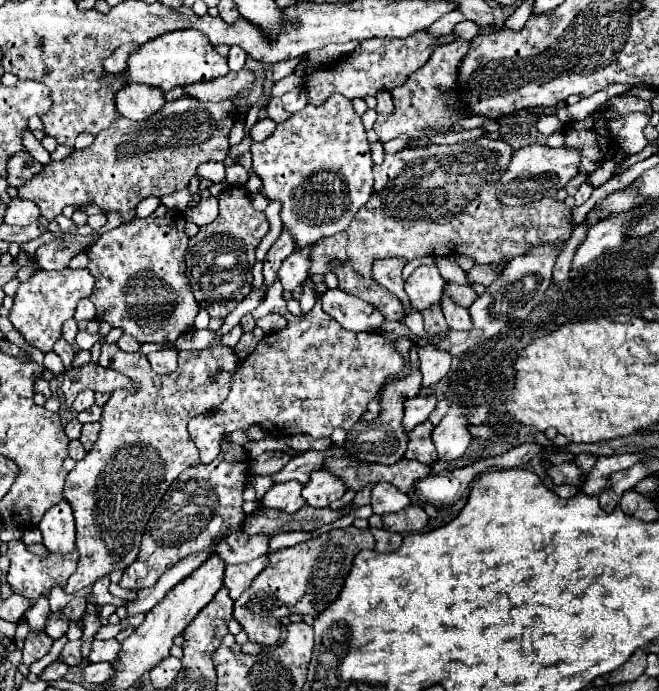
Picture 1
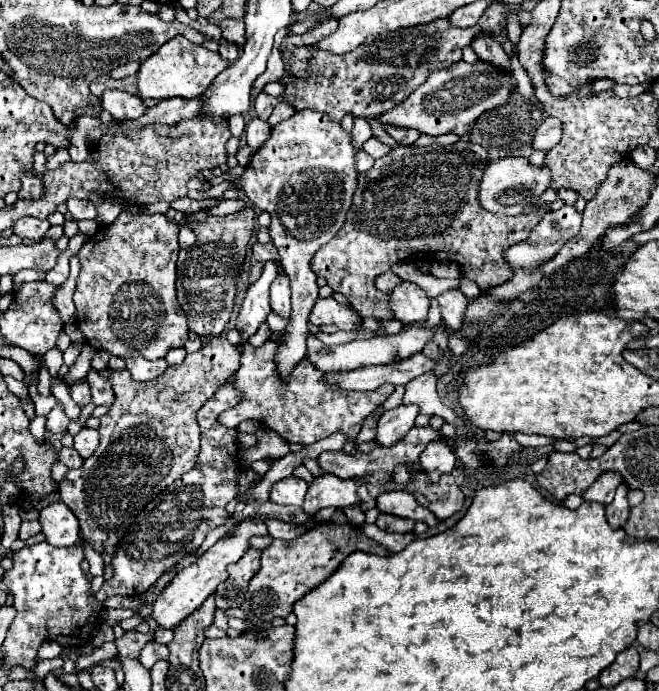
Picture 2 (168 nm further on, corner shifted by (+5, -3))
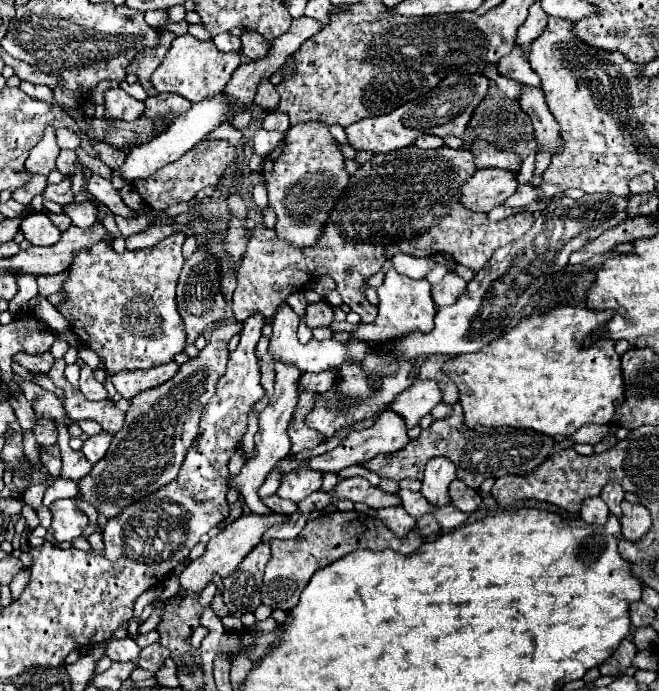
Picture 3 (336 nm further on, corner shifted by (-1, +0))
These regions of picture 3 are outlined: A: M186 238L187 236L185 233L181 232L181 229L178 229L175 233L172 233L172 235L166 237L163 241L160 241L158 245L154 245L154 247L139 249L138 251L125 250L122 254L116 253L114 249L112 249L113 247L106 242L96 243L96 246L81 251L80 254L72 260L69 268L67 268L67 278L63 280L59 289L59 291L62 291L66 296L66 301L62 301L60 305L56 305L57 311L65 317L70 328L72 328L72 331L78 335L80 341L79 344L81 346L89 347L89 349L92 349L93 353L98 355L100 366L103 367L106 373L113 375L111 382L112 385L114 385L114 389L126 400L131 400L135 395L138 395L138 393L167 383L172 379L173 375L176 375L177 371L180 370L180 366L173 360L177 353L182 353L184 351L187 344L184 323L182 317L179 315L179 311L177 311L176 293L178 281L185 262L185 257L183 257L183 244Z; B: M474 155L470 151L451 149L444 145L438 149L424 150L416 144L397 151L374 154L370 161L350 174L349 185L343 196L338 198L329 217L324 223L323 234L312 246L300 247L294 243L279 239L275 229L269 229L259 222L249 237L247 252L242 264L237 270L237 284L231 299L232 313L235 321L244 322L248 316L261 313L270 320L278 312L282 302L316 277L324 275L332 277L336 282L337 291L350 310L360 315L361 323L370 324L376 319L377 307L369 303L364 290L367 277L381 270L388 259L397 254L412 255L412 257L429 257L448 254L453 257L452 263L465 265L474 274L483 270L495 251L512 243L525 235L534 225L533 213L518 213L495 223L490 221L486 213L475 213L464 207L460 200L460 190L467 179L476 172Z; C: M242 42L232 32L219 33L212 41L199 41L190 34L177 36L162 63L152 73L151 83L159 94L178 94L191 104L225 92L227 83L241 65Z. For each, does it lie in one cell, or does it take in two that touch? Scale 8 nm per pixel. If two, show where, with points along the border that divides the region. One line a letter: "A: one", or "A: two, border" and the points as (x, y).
A: two, border (173, 361), (158, 364), (147, 369), (121, 370), (113, 375)
B: one
C: two, border (213, 40), (220, 50), (240, 52)

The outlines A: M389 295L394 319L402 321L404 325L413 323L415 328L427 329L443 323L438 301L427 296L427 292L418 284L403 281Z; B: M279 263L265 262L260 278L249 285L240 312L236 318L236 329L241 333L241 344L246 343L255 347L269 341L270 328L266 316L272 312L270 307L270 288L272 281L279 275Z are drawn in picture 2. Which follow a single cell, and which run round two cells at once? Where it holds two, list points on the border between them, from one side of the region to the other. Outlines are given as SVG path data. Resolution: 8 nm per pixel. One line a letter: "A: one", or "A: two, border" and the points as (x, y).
A: two, border (430, 298), (426, 318), (413, 323)
B: two, border (265, 321), (255, 330), (248, 340)

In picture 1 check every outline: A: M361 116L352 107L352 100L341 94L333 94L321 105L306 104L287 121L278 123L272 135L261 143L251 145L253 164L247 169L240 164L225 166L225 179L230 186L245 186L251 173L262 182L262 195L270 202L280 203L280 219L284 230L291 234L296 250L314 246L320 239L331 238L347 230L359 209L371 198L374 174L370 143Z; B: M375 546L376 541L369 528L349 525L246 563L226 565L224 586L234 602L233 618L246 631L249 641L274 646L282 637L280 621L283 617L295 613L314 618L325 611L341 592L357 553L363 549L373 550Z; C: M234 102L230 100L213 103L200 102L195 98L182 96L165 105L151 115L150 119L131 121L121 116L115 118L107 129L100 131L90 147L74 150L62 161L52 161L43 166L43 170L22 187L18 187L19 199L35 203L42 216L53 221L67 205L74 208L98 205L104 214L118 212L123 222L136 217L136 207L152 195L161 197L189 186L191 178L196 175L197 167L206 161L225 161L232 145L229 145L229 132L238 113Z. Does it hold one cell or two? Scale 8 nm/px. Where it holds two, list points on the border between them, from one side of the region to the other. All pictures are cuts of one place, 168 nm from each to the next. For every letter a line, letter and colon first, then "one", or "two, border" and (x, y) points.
A: one
B: two, border (268, 555), (267, 564), (250, 582), (249, 586), (233, 601)
C: one

